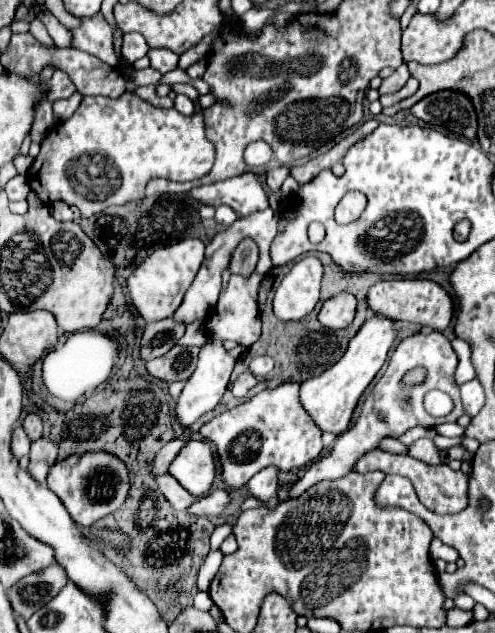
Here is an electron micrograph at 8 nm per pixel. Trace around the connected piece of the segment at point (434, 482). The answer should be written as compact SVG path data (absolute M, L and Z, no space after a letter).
M371 450L367 454L363 454L359 458L359 462L355 464L357 472L371 472L371 470L381 470L385 474L399 474L399 476L407 476L415 490L419 500L433 512L439 514L449 514L449 512L459 512L467 506L467 476L461 470L453 470L447 464L425 464L421 460L411 458L409 454L391 454L391 452L383 452L383 450Z

